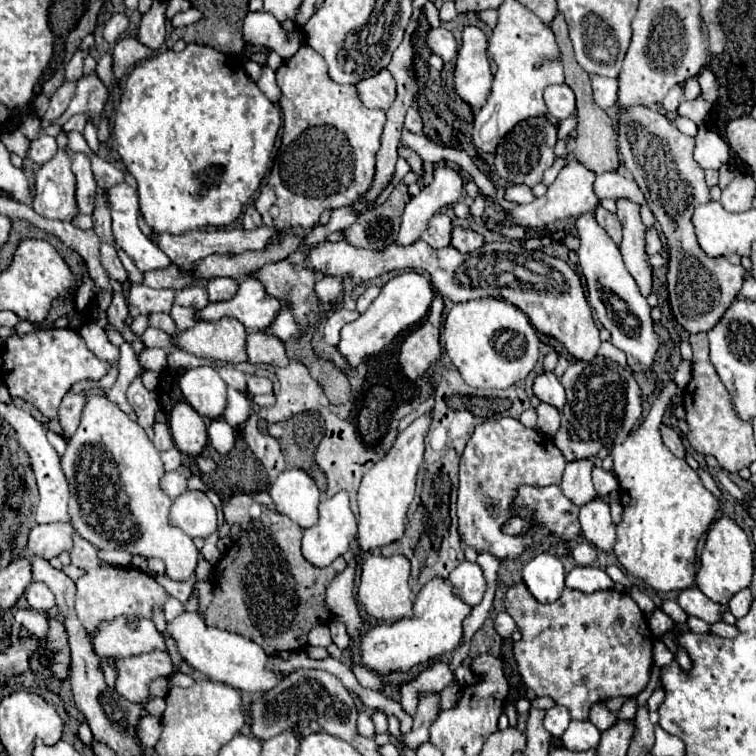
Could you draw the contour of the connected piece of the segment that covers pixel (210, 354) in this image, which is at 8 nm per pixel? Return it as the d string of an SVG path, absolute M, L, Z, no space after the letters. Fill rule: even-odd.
M225 317L219 323L197 321L193 329L187 329L173 337L175 345L187 353L227 363L247 361L245 339L245 327L231 317Z

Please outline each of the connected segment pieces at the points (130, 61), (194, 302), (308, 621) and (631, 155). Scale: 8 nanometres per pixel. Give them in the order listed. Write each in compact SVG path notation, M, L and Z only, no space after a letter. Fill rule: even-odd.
M133 35L121 37L117 41L115 49L113 49L113 71L115 71L115 79L121 81L135 63L139 63L141 59L147 59L151 55L153 55L153 51L147 49L137 37L133 37Z
M191 285L191 287L179 289L179 291L175 291L175 303L185 305L185 307L203 309L209 303L207 289L203 285Z
M247 493L233 495L223 505L223 515L229 525L241 527L241 537L229 547L227 553L223 553L223 557L215 565L215 579L213 579L215 597L213 597L211 605L207 607L207 611L203 613L205 623L255 641L259 647L265 649L267 655L277 655L281 651L305 649L307 633L321 623L325 625L327 619L331 617L331 613L323 605L325 587L339 571L345 569L345 565L347 565L345 559L337 557L333 561L333 565L323 567L323 569L309 565L299 551L301 527L295 525L287 515L281 515L281 513L271 511L265 505L257 503Z
M649 107L629 109L619 123L619 153L627 169L633 173L643 191L649 209L657 217L661 231L669 239L669 301L675 319L689 331L709 331L719 323L719 317L731 307L741 291L745 269L731 265L727 257L707 257L697 245L691 215L693 209L709 201L709 187L703 179L703 169L693 159L695 137L683 135L665 115Z

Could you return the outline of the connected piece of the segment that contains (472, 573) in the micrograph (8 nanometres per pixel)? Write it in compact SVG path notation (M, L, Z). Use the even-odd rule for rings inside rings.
M463 561L451 575L449 581L457 587L457 595L469 603L469 605L479 605L483 599L483 593L487 589L487 581L483 577L483 569L479 563L473 561Z

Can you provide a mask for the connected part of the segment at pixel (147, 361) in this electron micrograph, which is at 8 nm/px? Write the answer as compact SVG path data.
M146 348L139 355L145 371L161 371L167 367L167 351L161 348Z

